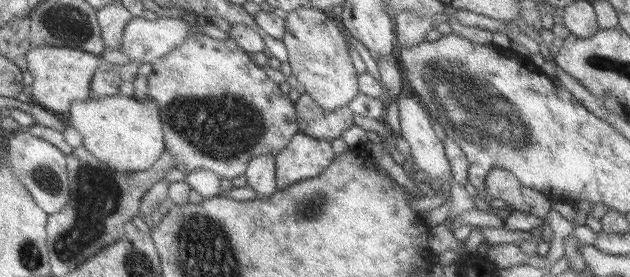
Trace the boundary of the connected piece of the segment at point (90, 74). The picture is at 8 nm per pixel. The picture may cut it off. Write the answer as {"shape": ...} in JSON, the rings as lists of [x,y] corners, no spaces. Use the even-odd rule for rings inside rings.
{"shape":[[[43,46],[33,48],[27,55],[29,72],[33,78],[32,102],[49,112],[69,112],[72,104],[92,96],[92,80],[100,68],[97,56],[75,48]]]}

